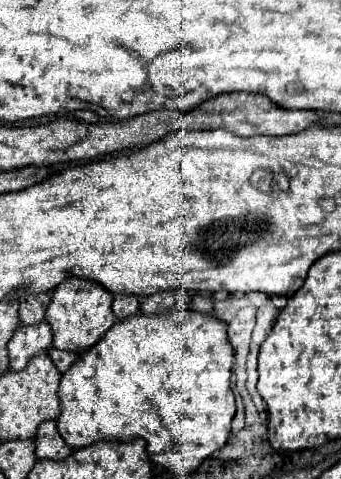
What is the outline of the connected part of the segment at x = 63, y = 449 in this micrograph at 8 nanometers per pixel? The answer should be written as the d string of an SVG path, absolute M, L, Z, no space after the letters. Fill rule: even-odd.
M47 420L39 426L35 436L35 456L37 458L49 458L49 460L65 460L73 450L65 446L63 438L59 436L55 422Z

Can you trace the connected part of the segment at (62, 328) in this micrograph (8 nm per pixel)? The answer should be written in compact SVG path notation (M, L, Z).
M67 278L63 284L59 284L53 290L53 298L45 314L53 330L53 346L77 354L95 346L95 342L99 342L103 334L117 322L111 304L113 304L113 294L105 290L101 284L81 278Z

